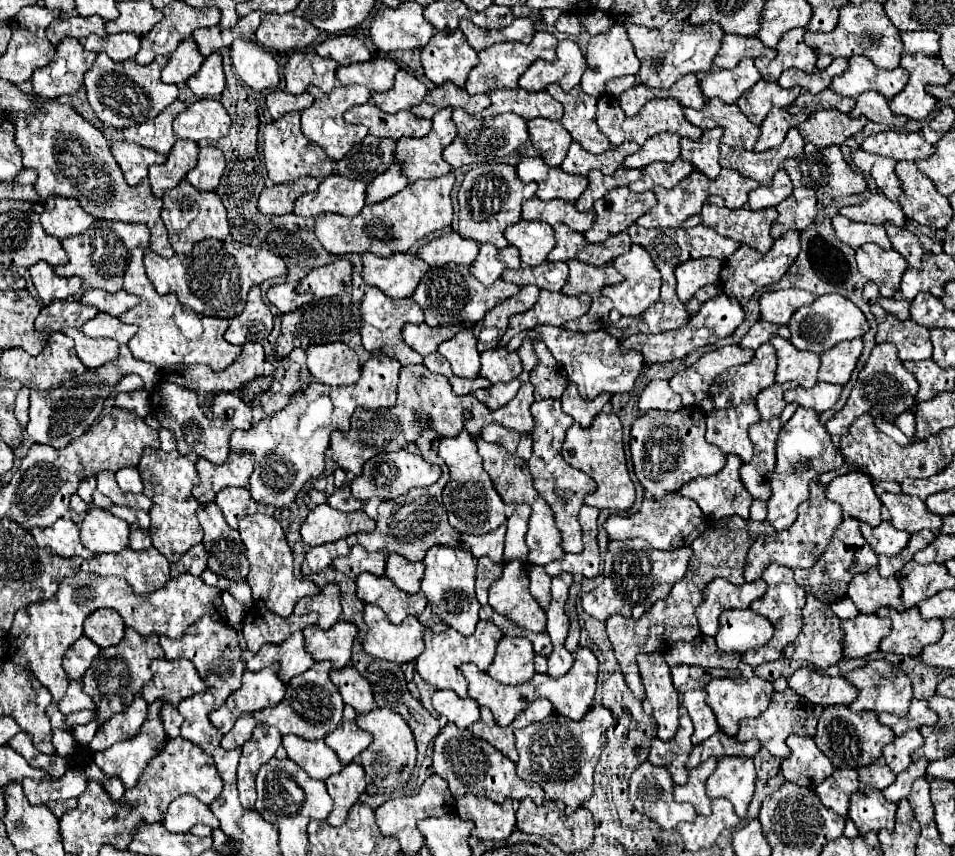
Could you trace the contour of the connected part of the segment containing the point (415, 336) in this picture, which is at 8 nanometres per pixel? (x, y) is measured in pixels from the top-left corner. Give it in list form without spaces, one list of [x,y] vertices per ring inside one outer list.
[[[407,323],[403,327],[403,339],[407,345],[411,345],[419,355],[429,355],[435,353],[437,347],[447,341],[449,337],[453,337],[457,331],[461,329],[461,325],[449,325],[449,327],[429,327],[427,323]]]

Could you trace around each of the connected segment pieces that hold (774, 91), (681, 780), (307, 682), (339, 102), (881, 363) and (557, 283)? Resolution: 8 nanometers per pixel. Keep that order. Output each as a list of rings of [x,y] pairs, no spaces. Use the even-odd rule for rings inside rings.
[[[757,81],[749,91],[745,91],[737,105],[739,109],[747,115],[747,119],[755,125],[761,125],[765,115],[773,107],[787,107],[797,99],[801,93],[801,87],[791,87],[791,89],[781,89],[777,83],[767,83],[767,81]]]
[[[683,713],[679,731],[671,741],[661,741],[659,737],[655,737],[653,743],[651,743],[649,763],[669,769],[675,785],[685,785],[687,783],[687,775],[689,775],[687,757],[693,749],[691,733],[693,733],[693,723],[691,723],[689,715]]]
[[[317,661],[311,669],[293,677],[287,683],[287,693],[285,693],[285,697],[279,705],[275,705],[271,709],[261,709],[261,711],[255,711],[255,713],[243,713],[237,719],[235,727],[227,735],[223,735],[221,747],[223,749],[239,749],[245,741],[251,739],[251,731],[261,723],[277,727],[281,731],[281,735],[293,733],[297,737],[311,739],[311,741],[313,739],[323,739],[325,735],[329,735],[329,731],[335,731],[335,727],[341,721],[341,713],[343,713],[345,703],[343,703],[337,687],[329,679],[331,669],[333,669],[333,665],[329,661]]]
[[[315,85],[307,87],[307,91],[315,97],[315,103],[313,103],[309,109],[305,109],[305,111],[301,113],[301,131],[303,131],[303,135],[305,135],[307,139],[311,139],[313,143],[317,143],[319,147],[323,147],[325,153],[327,153],[333,161],[339,161],[339,159],[345,157],[345,153],[347,153],[355,143],[359,143],[361,139],[367,136],[367,127],[347,123],[347,121],[343,119],[343,113],[345,113],[347,109],[351,109],[353,105],[361,105],[361,103],[369,101],[369,99],[371,99],[371,93],[367,91],[367,87],[357,87],[357,85],[349,85],[349,87],[337,85],[337,87],[331,91],[331,93],[337,93],[337,97],[331,95],[331,93],[323,93],[323,91],[321,91],[319,87],[315,87]]]
[[[877,343],[871,349],[871,355],[861,369],[861,373],[857,377],[857,383],[853,385],[853,391],[847,399],[847,405],[839,413],[835,413],[827,421],[825,427],[833,437],[837,437],[837,435],[843,435],[849,429],[849,425],[855,421],[855,417],[859,417],[859,415],[863,415],[871,409],[879,409],[881,413],[901,415],[903,411],[915,407],[917,389],[919,389],[919,383],[909,371],[905,371],[903,363],[897,357],[897,349],[891,343]]]
[[[545,261],[539,267],[533,267],[533,277],[535,277],[533,283],[541,289],[561,291],[561,287],[565,285],[565,281],[569,277],[569,267],[563,261],[559,261],[559,263]]]

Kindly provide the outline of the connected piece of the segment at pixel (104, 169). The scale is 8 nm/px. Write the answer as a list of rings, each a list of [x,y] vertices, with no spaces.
[[[55,99],[41,101],[41,105],[41,115],[9,113],[9,119],[15,123],[15,143],[21,149],[23,165],[39,173],[33,185],[39,197],[51,193],[73,197],[95,219],[145,223],[151,229],[151,249],[161,257],[173,257],[175,251],[169,245],[167,229],[161,221],[161,199],[151,193],[151,185],[147,181],[135,187],[127,185],[103,133],[87,123],[71,105],[61,105]]]

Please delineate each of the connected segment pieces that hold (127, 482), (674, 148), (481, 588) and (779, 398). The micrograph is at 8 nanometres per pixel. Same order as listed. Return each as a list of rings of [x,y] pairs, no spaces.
[[[121,469],[121,471],[115,473],[115,477],[117,477],[117,483],[123,491],[143,493],[143,483],[141,483],[141,477],[139,477],[137,469]]]
[[[661,133],[661,135],[653,135],[645,141],[645,145],[629,155],[623,165],[627,169],[643,169],[649,163],[655,161],[675,161],[681,155],[681,137],[677,133]]]
[[[481,557],[479,565],[477,565],[477,599],[481,605],[487,605],[487,589],[493,583],[493,579],[497,579],[497,575],[501,575],[501,563],[493,563],[491,559]]]
[[[789,381],[789,383],[775,383],[771,387],[767,387],[765,391],[761,391],[757,395],[757,409],[761,413],[761,421],[769,421],[773,417],[779,417],[783,407],[787,405],[783,399],[783,393],[787,389],[795,389],[797,383]]]

